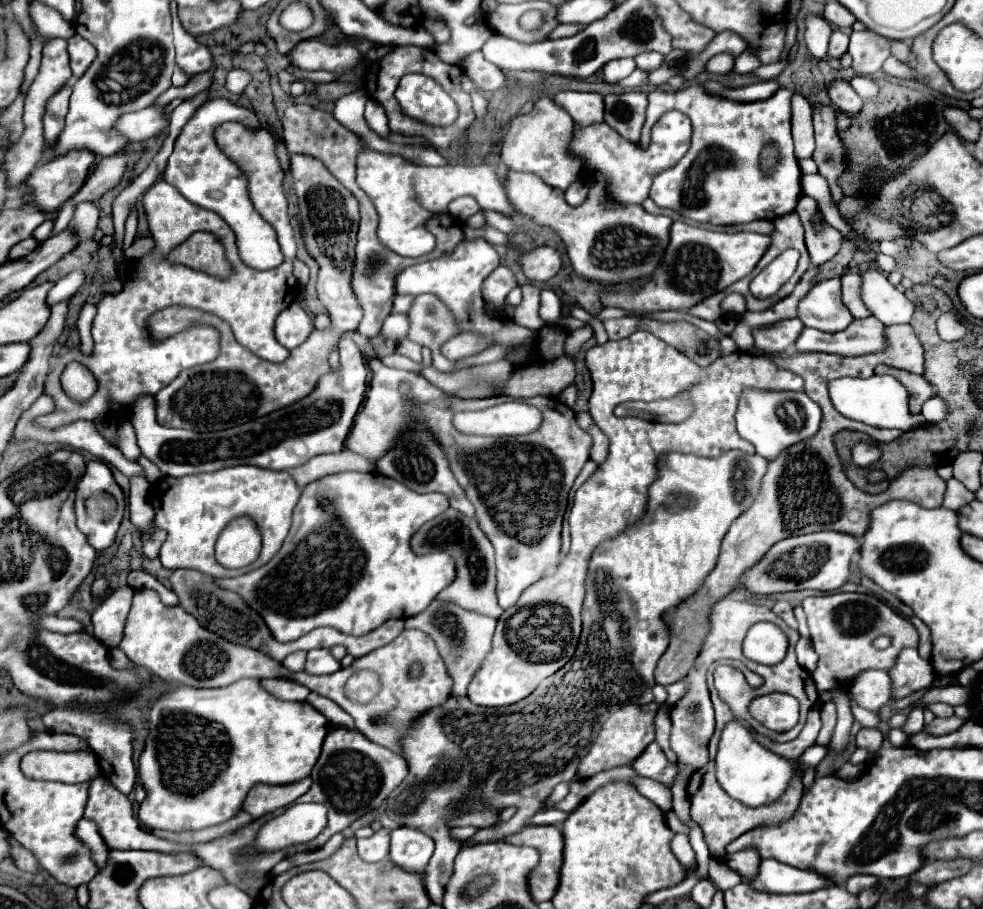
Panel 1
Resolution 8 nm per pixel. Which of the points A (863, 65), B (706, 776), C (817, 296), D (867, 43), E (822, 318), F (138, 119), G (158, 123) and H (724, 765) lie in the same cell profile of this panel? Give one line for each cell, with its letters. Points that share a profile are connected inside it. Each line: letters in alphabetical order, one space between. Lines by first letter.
A D
B
C E
F G
H

